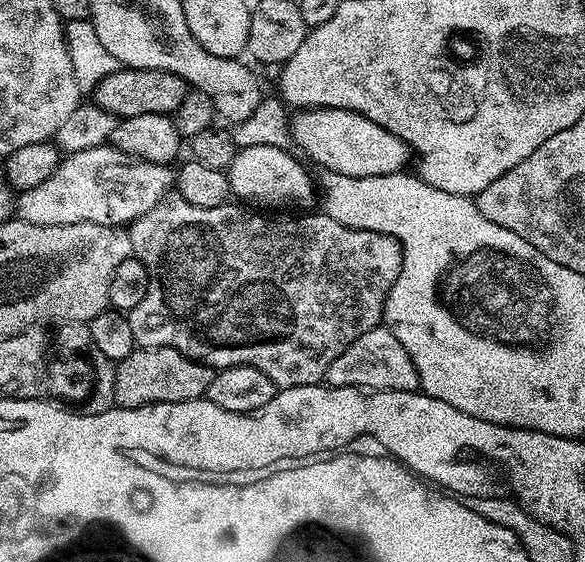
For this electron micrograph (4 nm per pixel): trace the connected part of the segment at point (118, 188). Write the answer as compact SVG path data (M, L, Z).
M107 143L63 156L57 171L48 175L48 179L38 187L21 190L16 197L16 217L37 225L91 221L126 227L136 218L147 216L150 209L171 192L175 181L170 165L137 160Z

